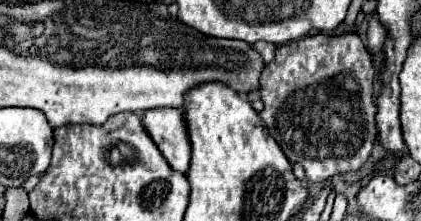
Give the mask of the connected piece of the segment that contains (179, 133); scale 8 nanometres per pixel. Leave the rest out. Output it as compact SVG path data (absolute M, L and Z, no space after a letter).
M154 109L146 113L142 121L170 167L186 173L190 167L192 145L182 109Z

